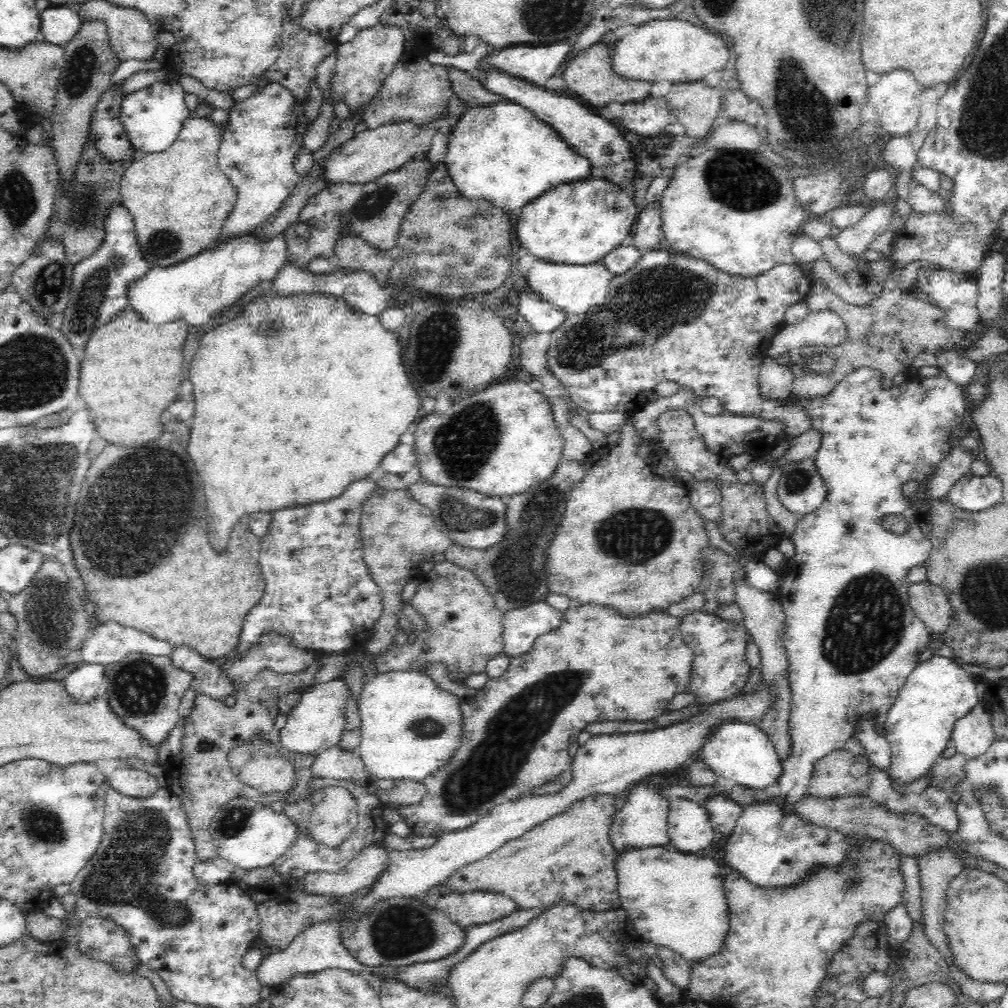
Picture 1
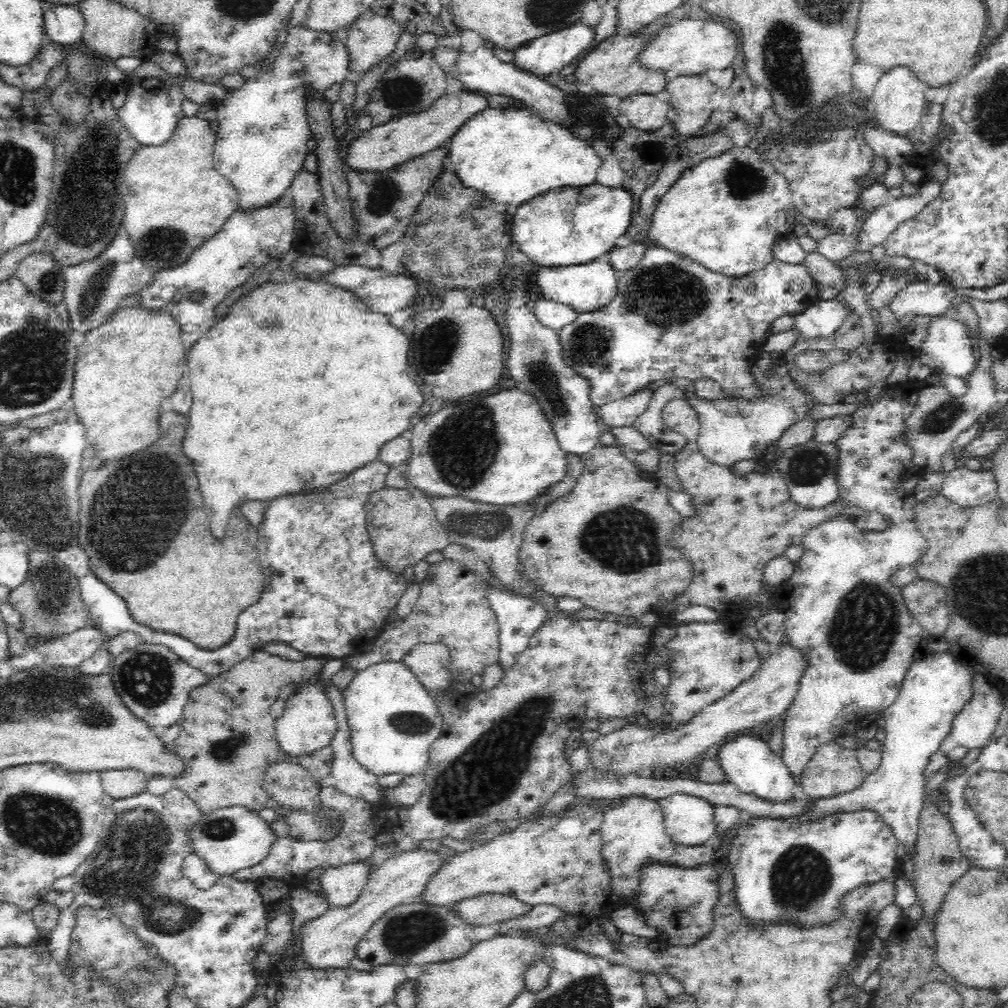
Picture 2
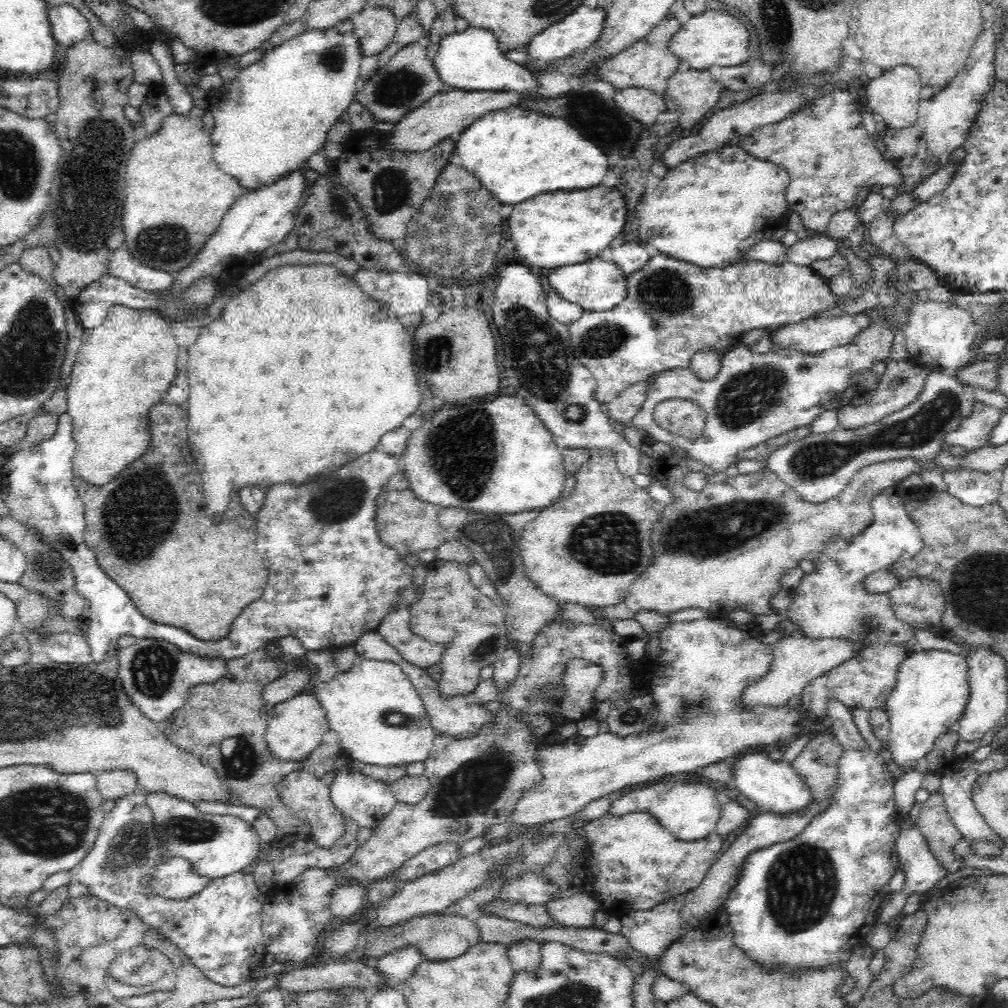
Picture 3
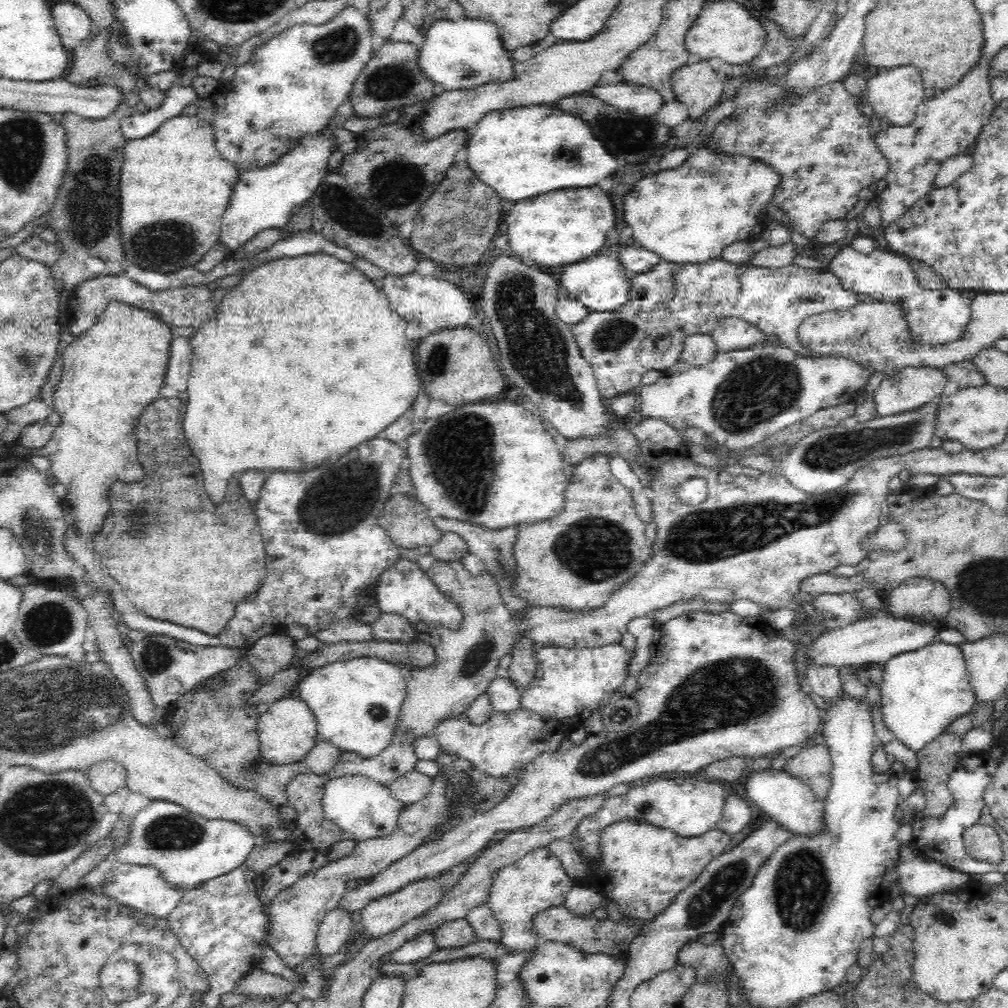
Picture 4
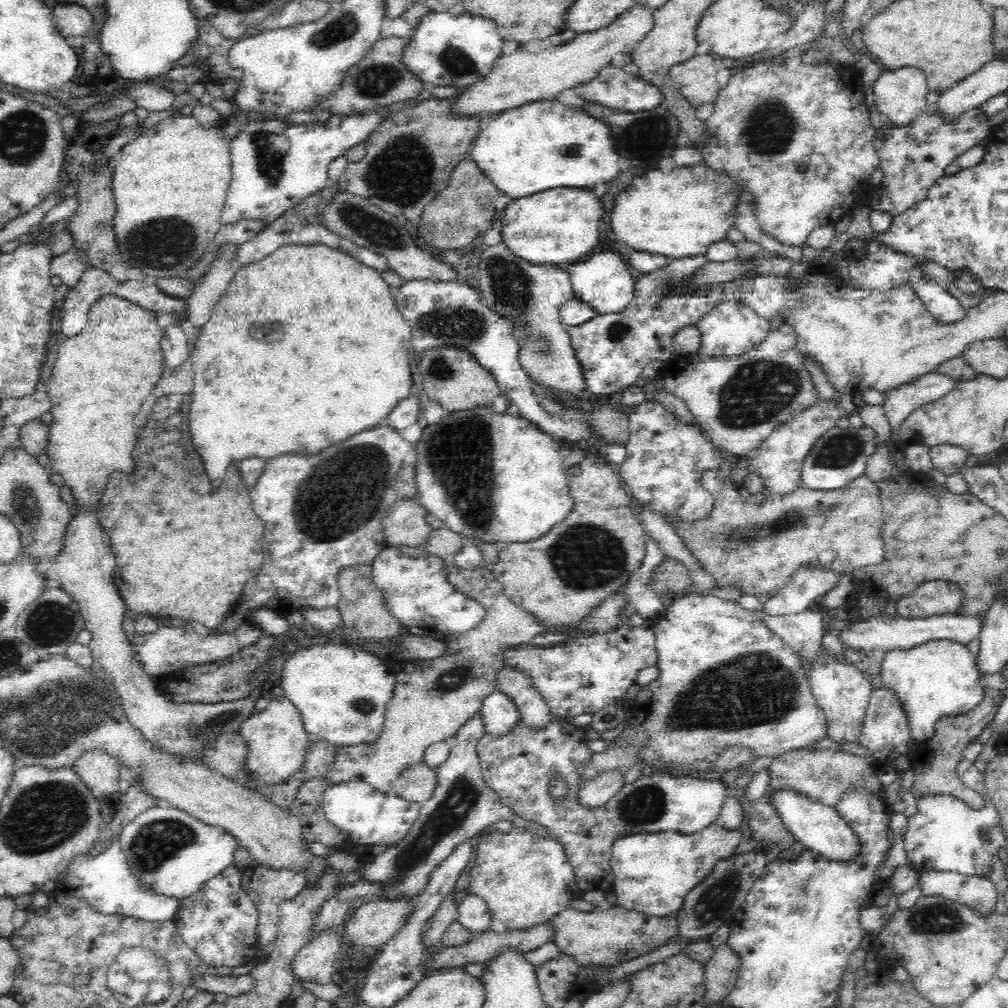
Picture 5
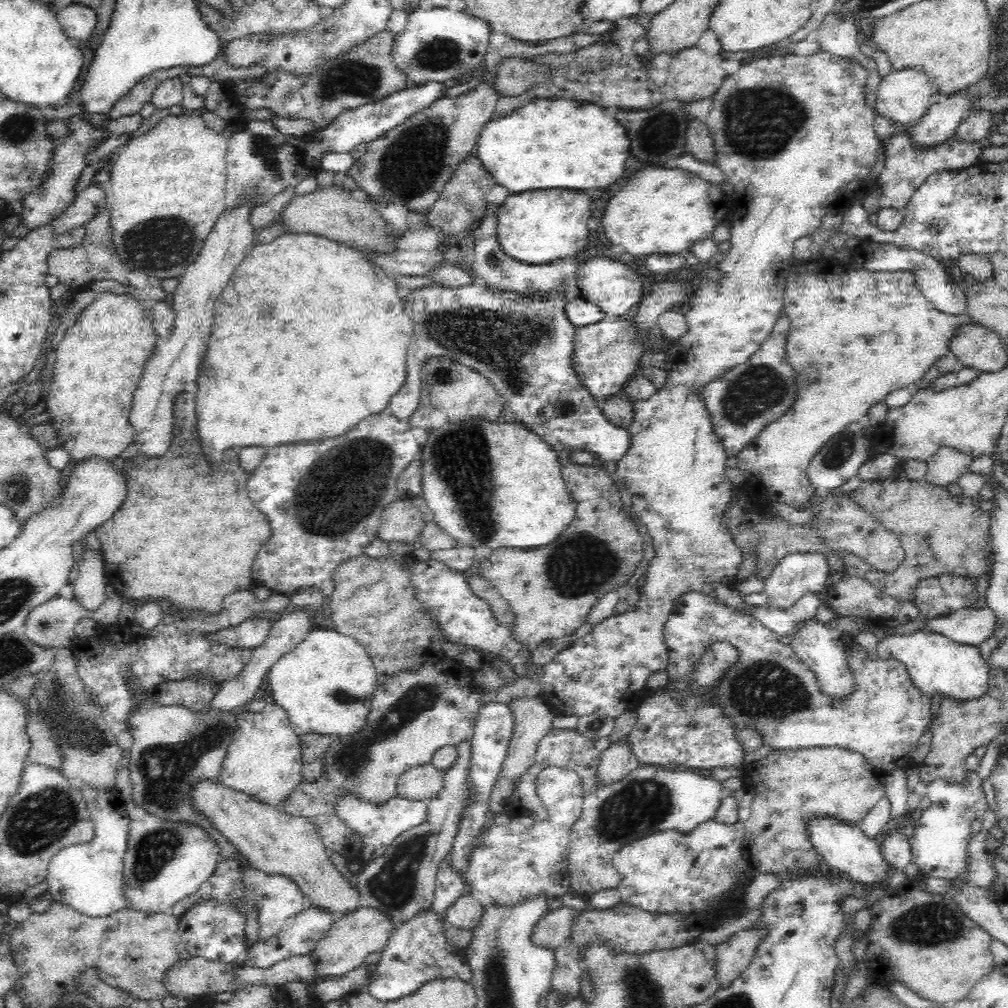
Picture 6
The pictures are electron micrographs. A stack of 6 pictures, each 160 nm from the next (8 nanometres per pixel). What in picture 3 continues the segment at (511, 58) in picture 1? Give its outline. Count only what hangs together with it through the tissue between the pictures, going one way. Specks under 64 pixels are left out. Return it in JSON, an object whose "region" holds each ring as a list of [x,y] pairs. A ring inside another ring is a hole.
{"region":[[[580,3],[570,14],[567,14],[558,22],[552,23],[544,32],[532,38],[528,52],[528,64],[538,67],[540,64],[547,63],[550,59],[567,57],[582,52],[586,47],[592,46],[603,32],[603,26],[607,11],[604,7],[588,8],[586,4]]]}

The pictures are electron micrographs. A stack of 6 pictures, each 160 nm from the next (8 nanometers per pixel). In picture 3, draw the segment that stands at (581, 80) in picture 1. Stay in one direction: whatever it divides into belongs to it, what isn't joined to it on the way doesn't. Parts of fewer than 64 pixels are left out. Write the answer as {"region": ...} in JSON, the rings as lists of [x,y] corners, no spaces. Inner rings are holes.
{"region":[[[668,11],[646,39],[635,43],[628,50],[616,54],[614,58],[610,58],[598,66],[597,72],[600,80],[610,82],[615,89],[647,88],[657,95],[664,96],[668,79],[678,70],[680,62],[680,57],[670,49],[671,41],[682,28],[685,18],[685,15],[674,18]]]}

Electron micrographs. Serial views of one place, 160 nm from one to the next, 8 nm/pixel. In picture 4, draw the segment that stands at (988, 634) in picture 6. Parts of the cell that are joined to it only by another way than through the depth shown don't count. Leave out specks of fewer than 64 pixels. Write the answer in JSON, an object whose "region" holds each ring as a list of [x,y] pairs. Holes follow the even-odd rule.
{"region":[[[874,614],[846,626],[826,630],[819,637],[812,638],[805,652],[813,656],[817,664],[834,665],[838,668],[873,665],[873,671],[879,671],[890,658],[936,642],[940,629],[932,623],[909,621],[896,618],[894,615]]]}

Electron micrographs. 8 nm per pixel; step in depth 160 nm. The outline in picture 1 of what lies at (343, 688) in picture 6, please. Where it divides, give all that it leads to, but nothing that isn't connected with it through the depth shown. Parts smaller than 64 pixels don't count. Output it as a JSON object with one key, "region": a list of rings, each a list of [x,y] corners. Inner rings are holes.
{"region":[[[389,670],[376,672],[362,683],[357,701],[360,717],[360,742],[355,750],[364,762],[370,780],[384,778],[423,781],[433,770],[443,765],[457,747],[461,731],[459,699],[449,692],[436,688],[434,681],[416,670]]]}

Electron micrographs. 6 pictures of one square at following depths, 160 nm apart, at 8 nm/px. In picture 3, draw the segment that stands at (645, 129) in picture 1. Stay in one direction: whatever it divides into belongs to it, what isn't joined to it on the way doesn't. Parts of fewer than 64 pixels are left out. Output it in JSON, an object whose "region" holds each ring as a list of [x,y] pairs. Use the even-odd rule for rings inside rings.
{"region":[[[626,87],[616,89],[614,102],[640,124],[651,124],[653,118],[666,111],[664,96],[647,88]]]}

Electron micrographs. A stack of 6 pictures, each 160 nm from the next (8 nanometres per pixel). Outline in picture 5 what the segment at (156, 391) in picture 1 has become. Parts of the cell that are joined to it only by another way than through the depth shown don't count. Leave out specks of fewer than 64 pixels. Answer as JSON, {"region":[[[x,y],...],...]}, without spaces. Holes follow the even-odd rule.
{"region":[[[105,294],[90,308],[87,314],[86,326],[76,336],[60,339],[59,350],[53,366],[51,377],[48,379],[47,392],[51,401],[52,422],[49,425],[49,446],[47,465],[52,473],[62,475],[64,484],[68,486],[74,498],[76,513],[67,526],[63,545],[52,561],[45,564],[48,580],[57,581],[61,588],[79,604],[80,612],[86,621],[85,628],[91,632],[89,648],[95,665],[104,667],[113,680],[116,692],[119,694],[125,717],[129,723],[139,730],[153,750],[161,754],[169,754],[181,760],[199,760],[201,763],[206,755],[204,750],[212,746],[216,738],[224,734],[234,734],[239,730],[241,722],[250,716],[257,698],[246,697],[228,702],[200,705],[196,703],[176,703],[168,701],[155,687],[142,664],[134,658],[133,647],[124,635],[122,621],[124,618],[125,602],[118,594],[112,577],[115,569],[115,558],[109,544],[109,538],[98,526],[97,492],[104,490],[108,475],[115,470],[131,471],[133,469],[134,452],[139,438],[134,428],[134,418],[138,416],[142,402],[154,390],[160,380],[163,366],[163,350],[161,336],[163,329],[157,323],[155,314],[135,302],[129,301],[120,294]]]}

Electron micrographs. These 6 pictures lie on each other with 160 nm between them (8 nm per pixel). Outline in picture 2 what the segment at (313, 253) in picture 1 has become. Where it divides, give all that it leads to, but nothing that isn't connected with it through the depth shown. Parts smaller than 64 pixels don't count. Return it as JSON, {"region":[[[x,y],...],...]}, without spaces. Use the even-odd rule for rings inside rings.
{"region":[[[436,147],[436,150],[428,151],[418,158],[381,171],[356,171],[344,161],[343,171],[349,183],[351,211],[360,238],[378,249],[402,241],[418,205],[438,181],[444,169],[442,160],[446,157],[447,150]]]}

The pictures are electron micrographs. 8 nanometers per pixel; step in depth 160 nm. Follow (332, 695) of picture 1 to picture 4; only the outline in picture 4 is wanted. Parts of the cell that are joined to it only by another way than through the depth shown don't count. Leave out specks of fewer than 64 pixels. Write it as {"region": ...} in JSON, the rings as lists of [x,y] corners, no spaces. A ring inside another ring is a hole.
{"region":[[[294,697],[278,699],[264,714],[259,714],[256,732],[260,760],[270,766],[284,766],[301,761],[319,739],[312,711],[305,702]]]}

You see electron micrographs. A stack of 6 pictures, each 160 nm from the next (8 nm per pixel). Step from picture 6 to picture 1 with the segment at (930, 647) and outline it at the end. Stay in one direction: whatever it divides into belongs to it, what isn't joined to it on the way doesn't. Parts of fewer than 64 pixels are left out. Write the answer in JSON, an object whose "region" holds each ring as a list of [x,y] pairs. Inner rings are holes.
{"region":[[[933,655],[926,662],[916,665],[889,708],[884,722],[885,737],[891,750],[887,773],[892,784],[906,788],[933,768],[932,764],[951,740],[956,720],[970,712],[979,701],[980,688],[971,673],[956,659]]]}

